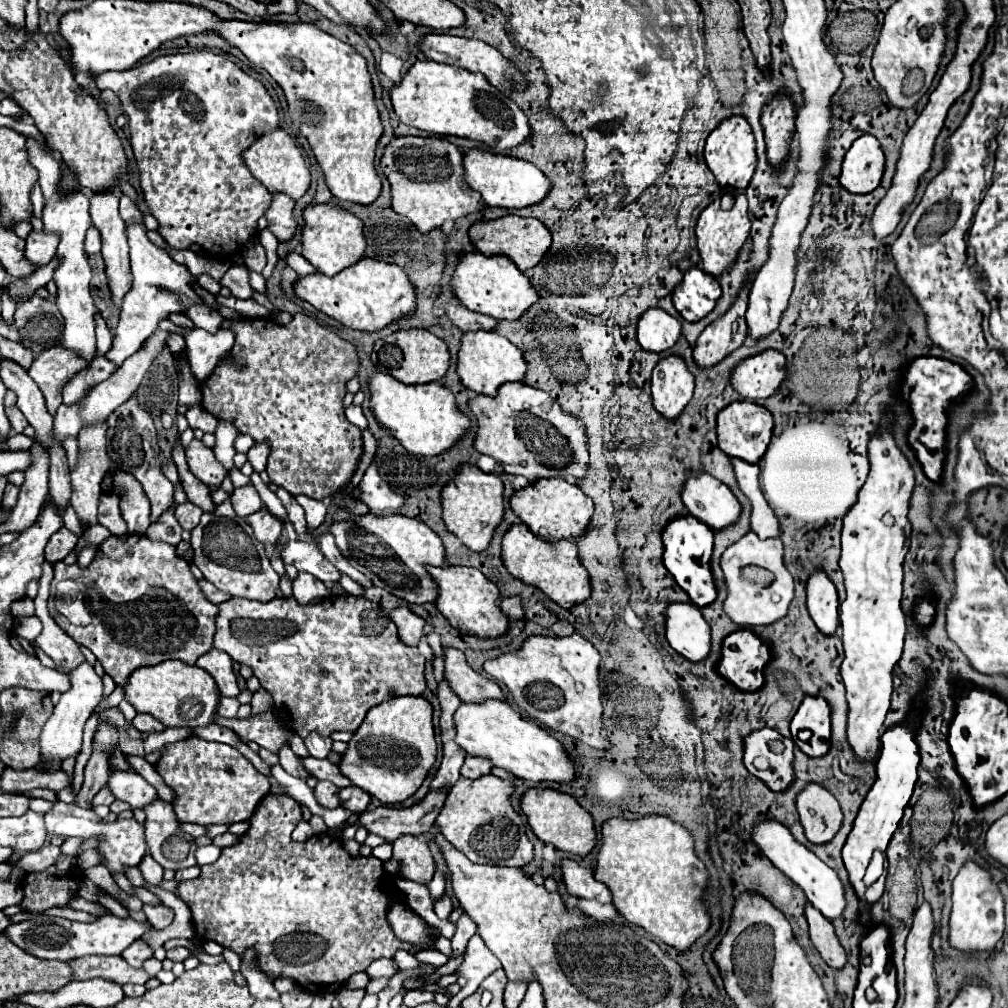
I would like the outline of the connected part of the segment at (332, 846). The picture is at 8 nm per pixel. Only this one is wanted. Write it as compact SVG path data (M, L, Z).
M268 794L250 818L250 828L240 842L224 848L214 864L202 866L202 874L196 880L180 882L176 896L190 906L198 940L214 940L238 954L246 948L256 948L258 964L268 976L296 978L300 988L312 994L338 992L352 974L362 972L376 958L394 958L396 950L416 954L434 948L432 944L440 936L434 926L428 926L432 942L426 946L404 942L392 932L386 918L388 908L394 900L404 904L406 900L394 880L382 870L382 860L374 856L350 856L342 840L330 834L316 834L306 842L294 842L290 834L300 818L302 810L296 800Z

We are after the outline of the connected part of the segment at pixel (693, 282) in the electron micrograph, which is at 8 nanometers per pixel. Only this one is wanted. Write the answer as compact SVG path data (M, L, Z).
M690 268L684 274L684 280L674 290L674 306L680 316L688 322L698 322L706 314L710 314L722 296L718 280L704 274L700 268Z

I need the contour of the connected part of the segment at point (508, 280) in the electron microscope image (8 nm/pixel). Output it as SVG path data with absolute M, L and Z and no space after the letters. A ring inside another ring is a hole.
M466 254L462 256L454 278L452 288L456 298L470 310L488 314L498 320L518 320L532 304L540 300L538 290L534 288L532 280L522 274L514 262L506 256L484 256L484 254Z

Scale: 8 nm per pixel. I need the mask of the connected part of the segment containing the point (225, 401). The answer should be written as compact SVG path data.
M296 314L286 326L268 318L244 318L240 322L226 320L222 328L236 332L232 360L218 364L210 378L204 380L202 406L218 420L226 420L234 424L238 432L252 436L256 442L270 442L266 472L274 484L282 486L290 494L326 500L342 490L350 482L358 460L364 454L362 432L346 420L342 404L346 396L346 382L356 376L360 366L356 346L322 328L306 314Z

